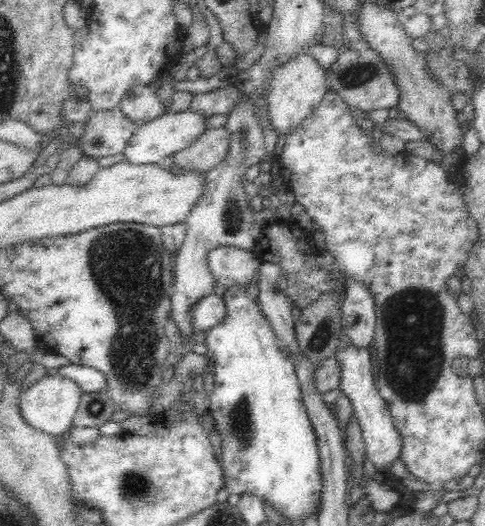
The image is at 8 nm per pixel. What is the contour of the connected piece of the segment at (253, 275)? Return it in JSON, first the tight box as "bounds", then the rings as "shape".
{"bounds":[207,245,262,289],"shape":[[[229,245],[215,247],[207,253],[207,265],[211,268],[212,277],[219,285],[229,289],[230,287],[245,287],[250,283],[259,284],[259,267],[262,261],[252,250],[244,250]]]}

